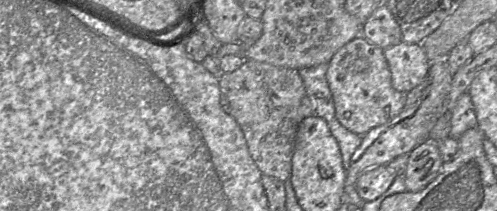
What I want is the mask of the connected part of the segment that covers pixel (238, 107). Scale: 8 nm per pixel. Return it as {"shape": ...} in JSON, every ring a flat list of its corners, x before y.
{"shape":[[245,60,237,70,220,74,219,87,222,106,241,127,250,155,261,173,282,182,289,180,296,134,302,120,299,106,306,96,299,71]]}

